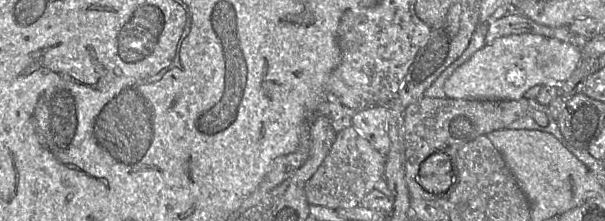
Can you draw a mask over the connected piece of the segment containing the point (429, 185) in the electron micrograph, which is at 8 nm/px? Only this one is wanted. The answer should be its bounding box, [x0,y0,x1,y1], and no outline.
[419,152,452,194]

